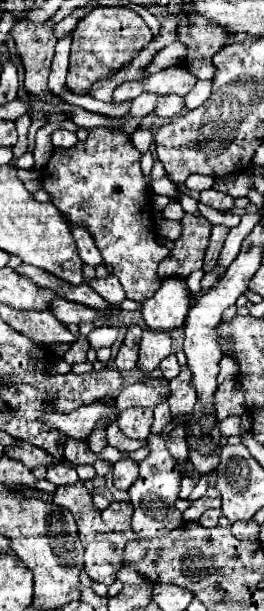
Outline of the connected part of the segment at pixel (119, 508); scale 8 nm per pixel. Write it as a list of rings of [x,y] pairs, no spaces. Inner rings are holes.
[[[76,481],[72,485],[58,487],[54,493],[54,503],[62,503],[62,507],[66,507],[76,519],[78,535],[84,545],[84,571],[90,575],[92,581],[110,585],[116,579],[116,571],[120,569],[122,549],[124,549],[126,541],[136,539],[136,533],[130,527],[130,519],[132,519],[132,511],[134,511],[130,501],[114,501],[114,503],[110,503],[110,507],[100,511],[92,505],[92,497],[90,497],[88,489],[80,481]]]

